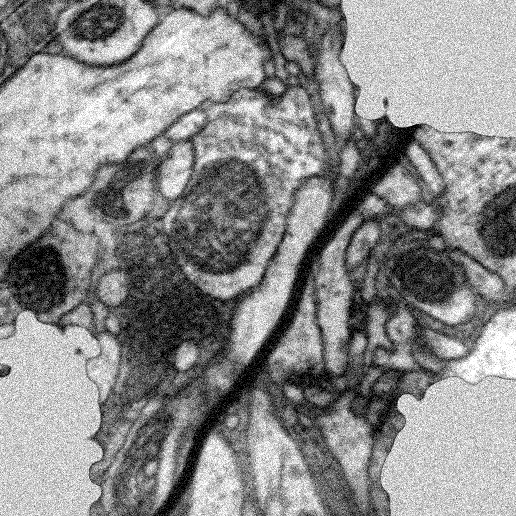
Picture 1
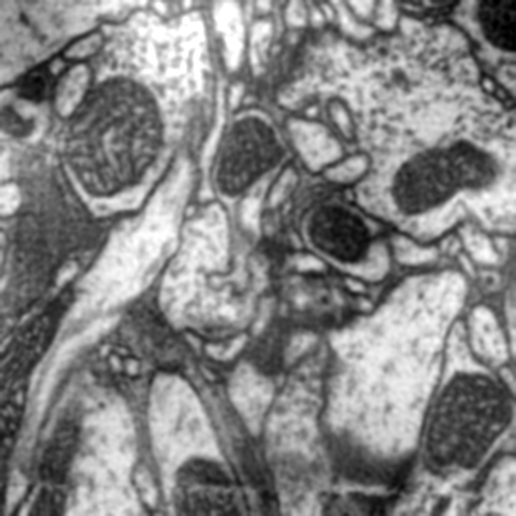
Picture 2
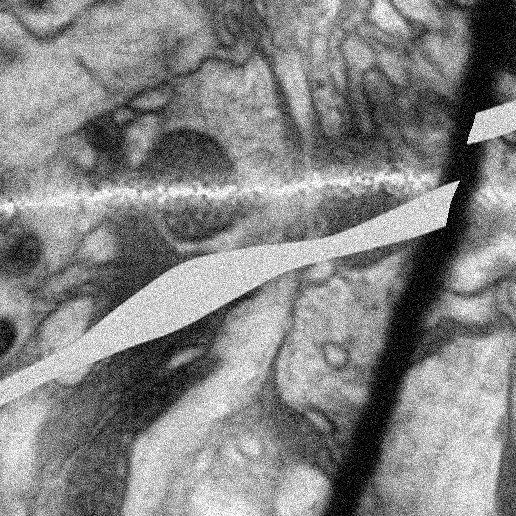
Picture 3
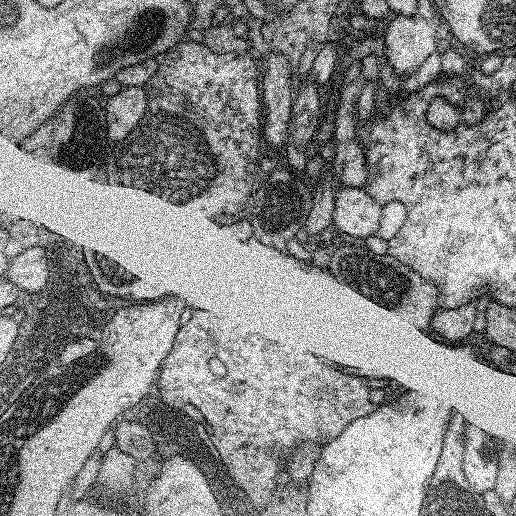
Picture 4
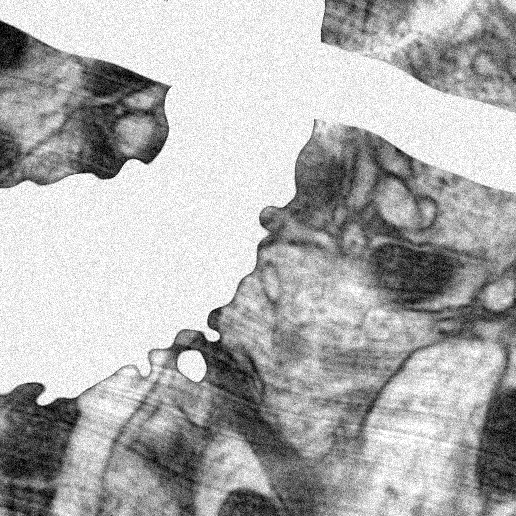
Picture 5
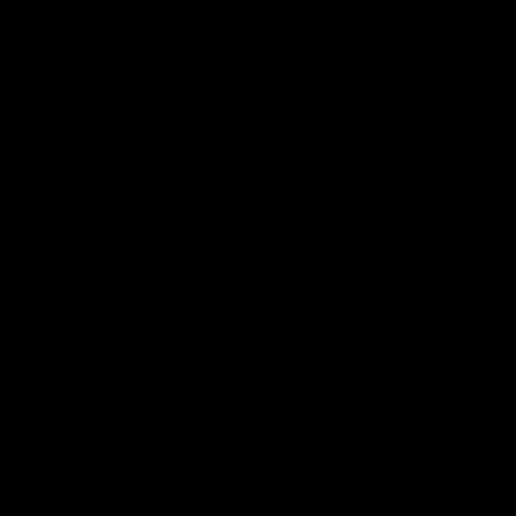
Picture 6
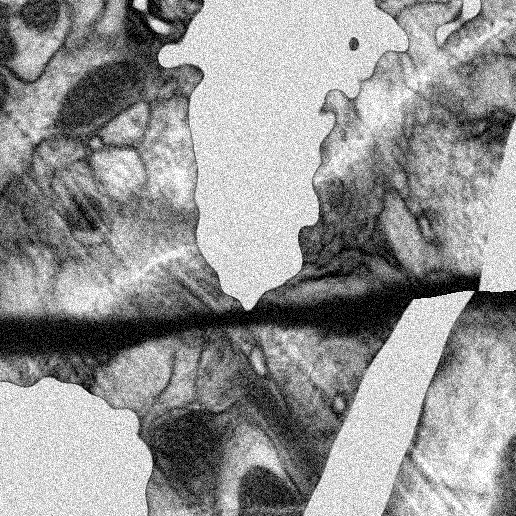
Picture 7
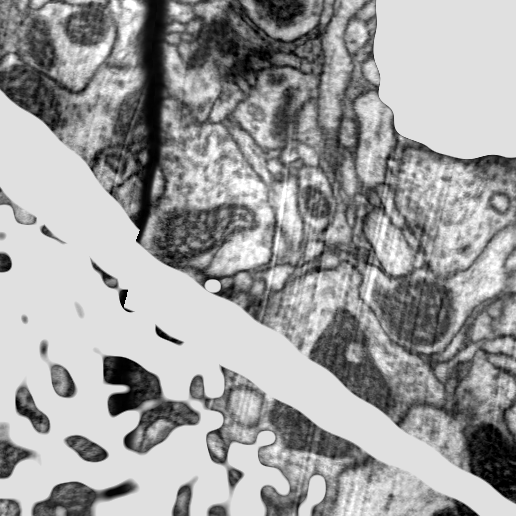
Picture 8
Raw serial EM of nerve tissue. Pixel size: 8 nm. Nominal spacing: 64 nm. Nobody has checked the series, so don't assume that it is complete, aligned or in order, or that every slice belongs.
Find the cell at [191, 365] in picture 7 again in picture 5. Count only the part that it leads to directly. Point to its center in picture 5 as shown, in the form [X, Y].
[166, 387]

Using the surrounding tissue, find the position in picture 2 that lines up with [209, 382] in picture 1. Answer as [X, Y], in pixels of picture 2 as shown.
[85, 302]

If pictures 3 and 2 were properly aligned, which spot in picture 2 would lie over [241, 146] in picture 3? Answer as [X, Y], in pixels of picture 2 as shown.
[173, 97]

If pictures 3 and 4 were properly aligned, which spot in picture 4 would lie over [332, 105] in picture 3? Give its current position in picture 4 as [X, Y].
[306, 107]

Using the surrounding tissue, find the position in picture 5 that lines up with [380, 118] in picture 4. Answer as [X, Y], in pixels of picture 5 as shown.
[428, 58]

